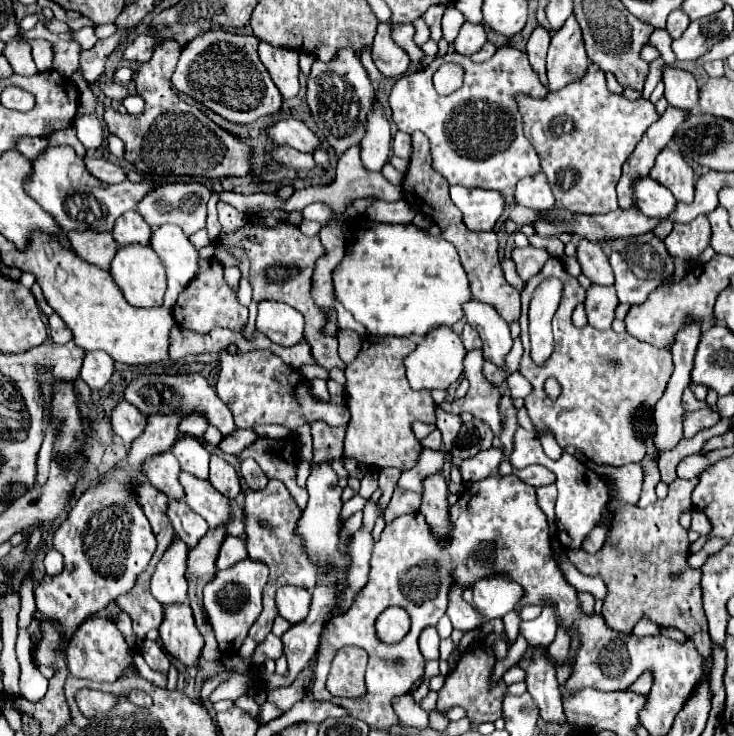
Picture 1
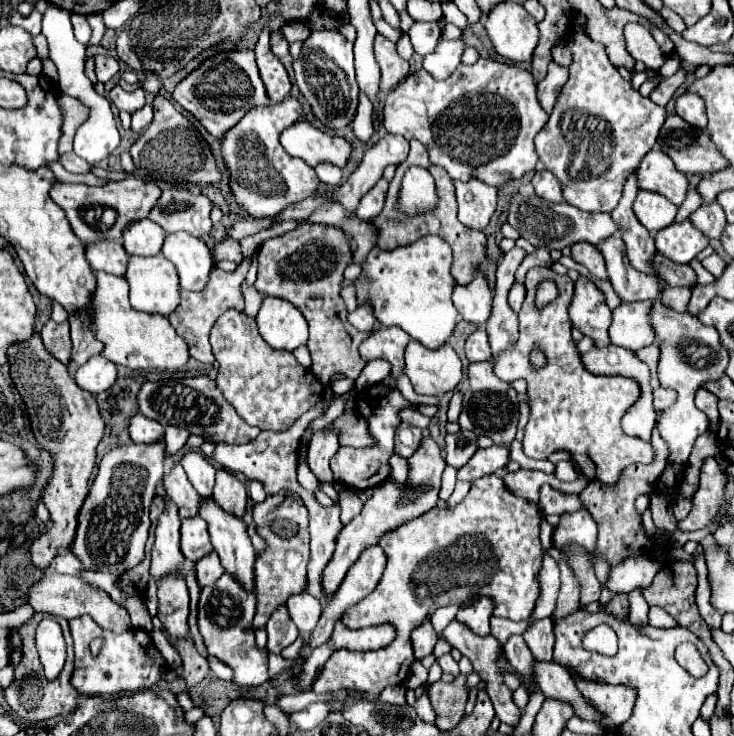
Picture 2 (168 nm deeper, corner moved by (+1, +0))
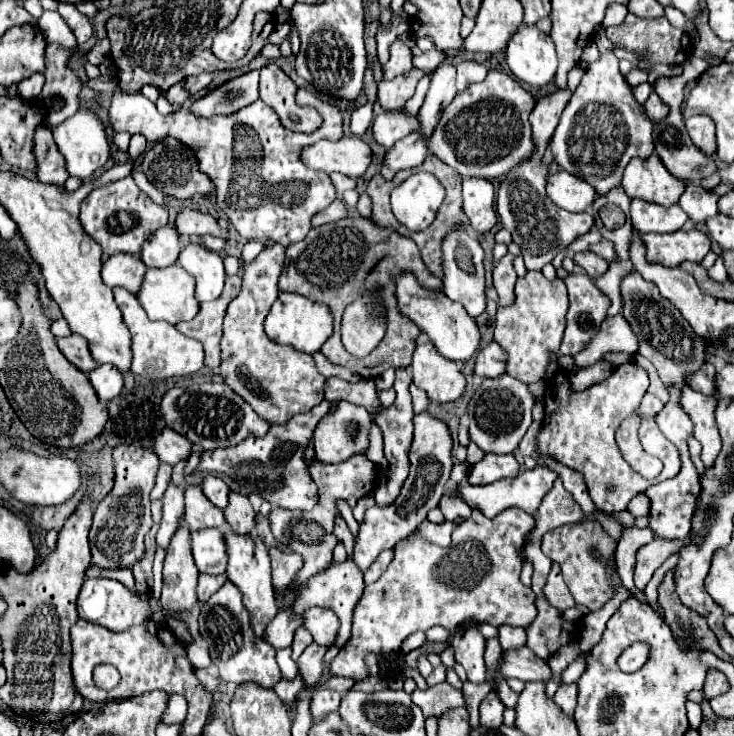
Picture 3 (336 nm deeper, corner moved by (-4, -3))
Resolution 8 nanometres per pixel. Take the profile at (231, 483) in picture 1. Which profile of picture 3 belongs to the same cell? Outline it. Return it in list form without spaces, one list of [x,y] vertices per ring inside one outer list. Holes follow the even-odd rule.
[[[230,492],[230,504],[224,510],[226,522],[230,524],[230,528],[234,530],[234,534],[250,534],[254,528],[254,518],[256,512],[248,500],[246,494],[238,494],[238,492]]]

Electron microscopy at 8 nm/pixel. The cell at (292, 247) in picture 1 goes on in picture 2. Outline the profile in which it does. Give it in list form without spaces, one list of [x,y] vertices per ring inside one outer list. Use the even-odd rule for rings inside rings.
[[[303,223],[295,231],[263,241],[257,251],[257,263],[259,273],[255,289],[261,295],[287,299],[303,313],[309,323],[307,347],[313,359],[311,373],[315,373],[323,385],[329,385],[329,379],[337,373],[357,379],[365,367],[357,347],[369,337],[369,333],[359,333],[353,329],[353,325],[347,321],[345,303],[339,297],[343,269],[351,263],[351,241],[345,237],[345,233],[329,225]]]

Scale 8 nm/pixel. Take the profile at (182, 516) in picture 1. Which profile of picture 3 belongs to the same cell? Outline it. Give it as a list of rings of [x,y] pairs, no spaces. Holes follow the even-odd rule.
[[[210,528],[192,532],[192,552],[198,572],[202,574],[224,574],[226,572],[226,542],[224,532]]]

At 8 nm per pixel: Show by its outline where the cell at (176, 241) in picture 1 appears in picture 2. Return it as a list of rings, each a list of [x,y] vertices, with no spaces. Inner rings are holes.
[[[183,231],[169,233],[165,237],[161,253],[177,267],[181,289],[201,291],[205,287],[213,261],[211,249],[203,239],[197,239]]]

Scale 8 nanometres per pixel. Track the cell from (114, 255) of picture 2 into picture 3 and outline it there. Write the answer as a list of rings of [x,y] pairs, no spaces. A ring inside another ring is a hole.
[[[114,254],[104,260],[102,278],[110,288],[126,288],[132,294],[138,294],[144,280],[144,262],[132,254]]]

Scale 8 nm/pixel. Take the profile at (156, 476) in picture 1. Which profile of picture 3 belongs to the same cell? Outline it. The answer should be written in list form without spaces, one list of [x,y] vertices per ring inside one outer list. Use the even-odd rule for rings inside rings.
[[[190,484],[184,492],[186,500],[186,522],[190,530],[204,530],[204,528],[222,528],[226,524],[224,514],[216,508],[200,490],[200,486]]]

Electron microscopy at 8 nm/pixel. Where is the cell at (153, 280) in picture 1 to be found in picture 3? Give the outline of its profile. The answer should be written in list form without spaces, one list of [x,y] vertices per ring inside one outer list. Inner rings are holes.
[[[168,266],[168,268],[150,268],[144,276],[144,284],[138,292],[138,300],[144,306],[150,320],[164,320],[170,324],[192,320],[198,314],[200,304],[194,298],[194,278],[180,266]]]

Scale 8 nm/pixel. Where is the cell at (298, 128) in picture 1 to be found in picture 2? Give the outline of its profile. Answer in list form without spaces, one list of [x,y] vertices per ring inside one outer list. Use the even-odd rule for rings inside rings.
[[[303,119],[283,131],[281,145],[289,155],[301,157],[311,167],[315,167],[319,161],[331,161],[343,167],[351,153],[351,145],[343,137],[327,135]]]

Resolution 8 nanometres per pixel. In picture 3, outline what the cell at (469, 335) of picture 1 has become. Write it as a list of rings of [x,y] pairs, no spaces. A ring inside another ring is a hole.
[[[490,342],[478,352],[474,374],[478,374],[480,378],[496,378],[504,374],[504,350],[500,350],[496,342]]]

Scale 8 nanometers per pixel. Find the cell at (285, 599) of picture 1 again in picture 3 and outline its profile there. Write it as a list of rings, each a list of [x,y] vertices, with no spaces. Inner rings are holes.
[[[308,608],[304,612],[304,626],[310,630],[318,646],[334,646],[340,622],[328,608]]]

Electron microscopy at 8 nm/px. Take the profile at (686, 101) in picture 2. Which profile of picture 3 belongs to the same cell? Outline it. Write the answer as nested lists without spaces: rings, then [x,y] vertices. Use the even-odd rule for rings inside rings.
[[[692,116],[686,120],[686,128],[690,140],[708,156],[716,152],[716,136],[714,136],[714,122],[708,116]]]

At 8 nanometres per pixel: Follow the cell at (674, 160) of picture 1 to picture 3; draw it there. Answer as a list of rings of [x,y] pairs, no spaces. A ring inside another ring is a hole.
[[[652,154],[650,158],[632,158],[632,162],[628,162],[622,176],[622,188],[630,198],[640,198],[668,208],[678,202],[686,182],[668,174],[660,158]]]

